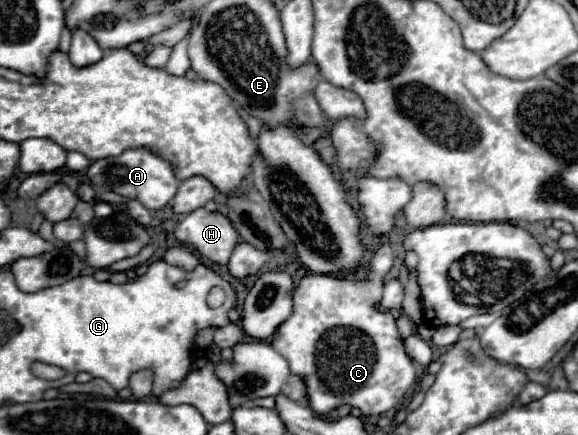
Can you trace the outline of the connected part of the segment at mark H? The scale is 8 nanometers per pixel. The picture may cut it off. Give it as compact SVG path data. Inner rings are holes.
M197 208L185 216L175 228L175 238L181 244L193 246L201 256L225 266L233 248L239 244L239 234L231 220L221 212L207 212Z

